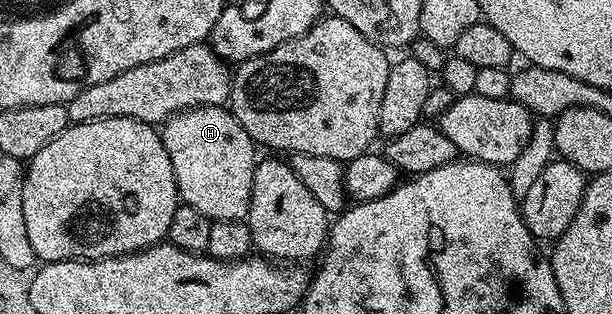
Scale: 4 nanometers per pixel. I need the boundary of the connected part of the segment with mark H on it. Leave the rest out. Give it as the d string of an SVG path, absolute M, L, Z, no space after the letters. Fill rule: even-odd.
M196 106L190 110L180 110L173 117L163 123L163 129L160 131L163 140L163 148L167 148L167 156L171 156L171 168L175 172L175 184L180 201L191 208L199 208L199 212L203 212L203 216L207 216L210 220L218 222L219 220L245 220L249 217L249 205L251 204L251 188L253 187L253 167L257 165L258 155L253 155L255 151L255 143L251 136L247 136L247 132L243 132L243 124L239 124L239 120L235 120L235 116L225 106Z

